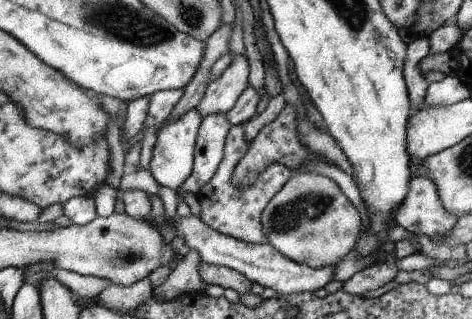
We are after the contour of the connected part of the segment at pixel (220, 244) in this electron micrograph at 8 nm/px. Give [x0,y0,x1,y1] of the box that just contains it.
[171,214,337,295]

